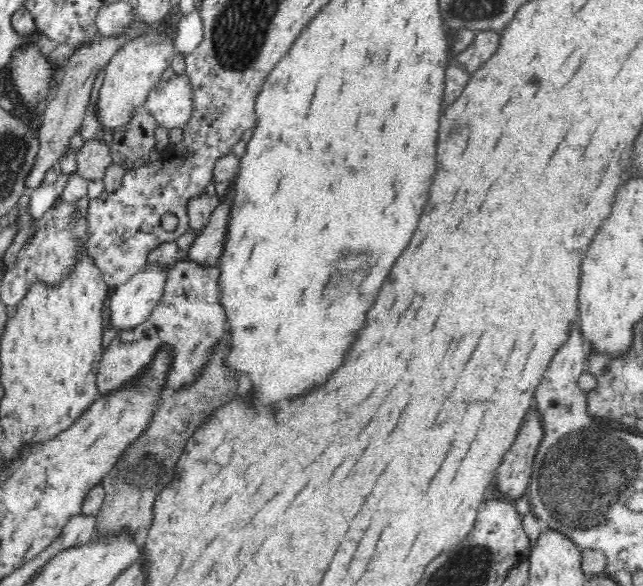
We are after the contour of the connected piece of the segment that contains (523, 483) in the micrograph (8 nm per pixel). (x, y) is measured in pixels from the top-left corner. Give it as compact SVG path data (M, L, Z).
M532 406L524 416L518 440L514 440L510 452L506 452L502 464L498 467L496 486L498 490L502 490L502 496L518 498L527 494L535 453L538 452L542 434L539 414Z

